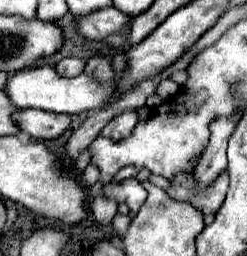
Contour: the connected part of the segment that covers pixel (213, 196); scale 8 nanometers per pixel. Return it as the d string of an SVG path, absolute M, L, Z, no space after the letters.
M221 173L221 175L217 177L217 183L215 183L215 185L211 185L209 189L205 189L205 191L193 195L193 199L191 199L193 207L199 209L203 215L217 213L219 207L221 207L223 201L225 201L225 195L227 195L227 181L229 181L227 173Z

